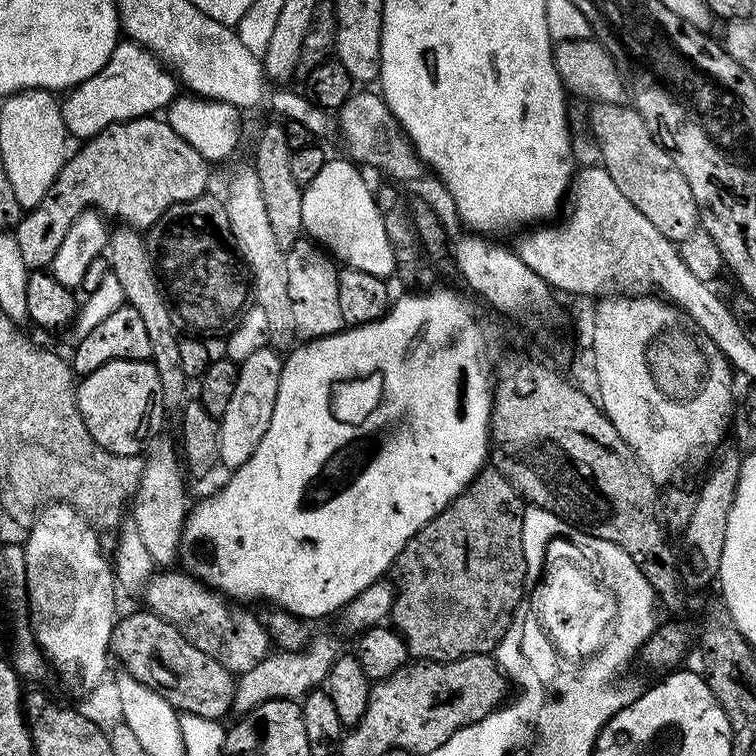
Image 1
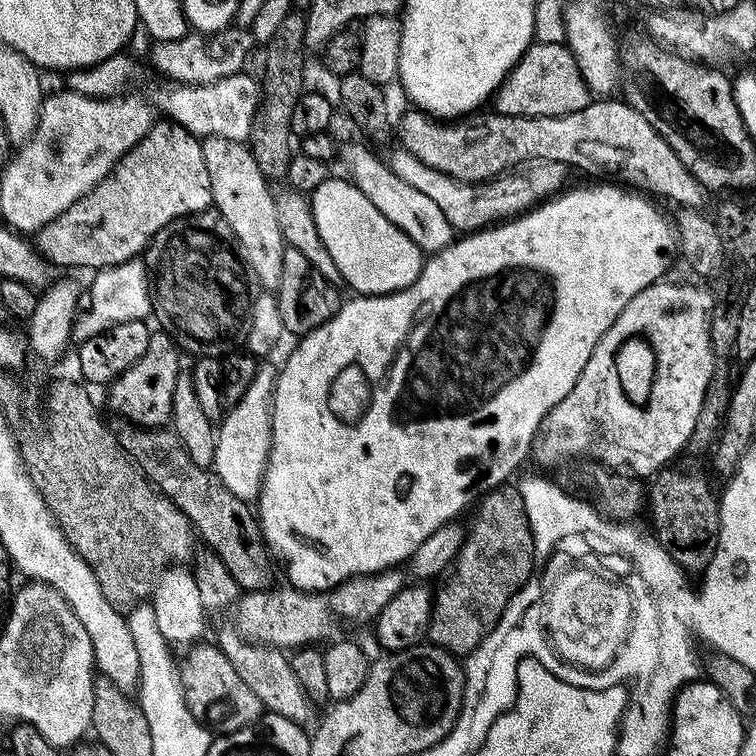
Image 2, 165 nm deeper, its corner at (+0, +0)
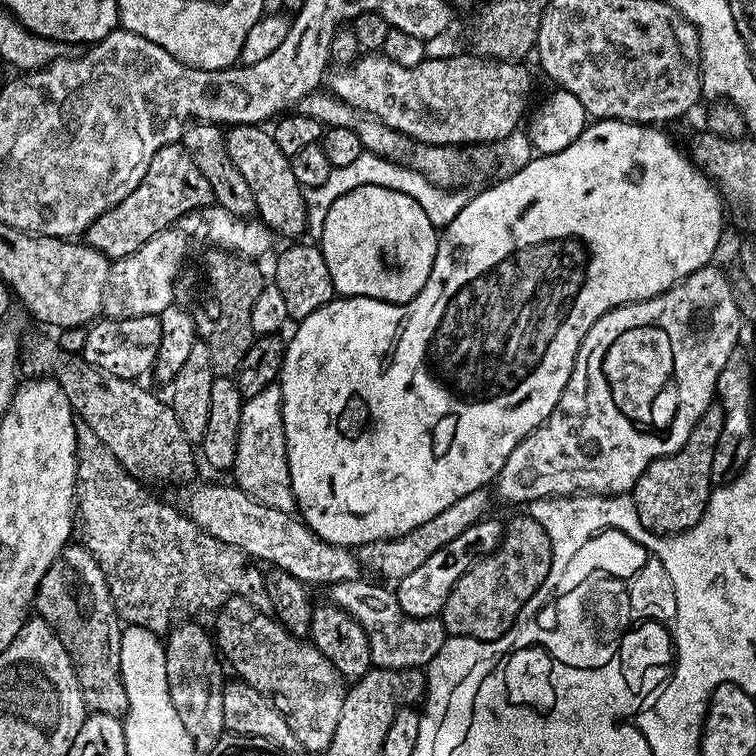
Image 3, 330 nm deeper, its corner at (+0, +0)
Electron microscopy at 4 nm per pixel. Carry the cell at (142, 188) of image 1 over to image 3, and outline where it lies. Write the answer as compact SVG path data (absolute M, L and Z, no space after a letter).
M183 143L167 144L154 154L154 158L150 162L150 170L144 181L133 192L126 194L126 198L122 198L122 202L118 202L118 206L106 210L106 214L99 216L89 226L86 233L86 243L108 257L109 261L124 260L130 254L138 251L146 242L150 242L150 238L154 238L154 234L170 227L175 220L189 215L195 208L207 208L212 203L210 182L206 182L206 174L202 174L202 170L198 170L198 166L194 164L194 158L190 158Z

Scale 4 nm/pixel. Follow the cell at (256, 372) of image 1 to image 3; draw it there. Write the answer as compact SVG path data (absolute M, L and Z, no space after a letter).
M279 383L266 386L266 390L262 390L260 393L245 399L244 405L242 406L242 422L238 426L238 454L234 458L230 472L231 475L236 475L236 480L234 479L235 487L241 488L246 494L250 494L258 502L262 502L266 506L274 506L274 510L282 510L283 512L291 513L297 511L294 490L292 489L292 483L290 482L290 466L288 465L288 451L286 450L286 430L284 429L284 423L282 422L282 390L280 389Z

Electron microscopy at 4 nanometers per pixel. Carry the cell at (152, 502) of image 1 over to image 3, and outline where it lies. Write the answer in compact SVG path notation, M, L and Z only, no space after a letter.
M178 624L167 633L164 646L166 686L170 686L170 702L174 702L174 710L178 710L197 753L206 754L218 746L226 732L222 718L226 668L209 629L207 632L200 624Z

